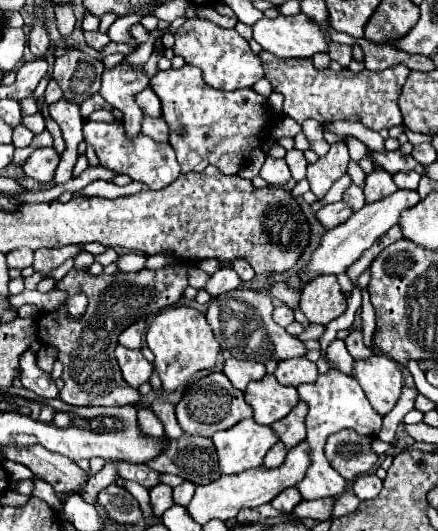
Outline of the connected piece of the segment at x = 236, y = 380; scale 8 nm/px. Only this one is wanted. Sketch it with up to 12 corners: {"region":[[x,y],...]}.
{"region":[[226,359],[224,375],[244,391],[266,375],[264,363]]}

